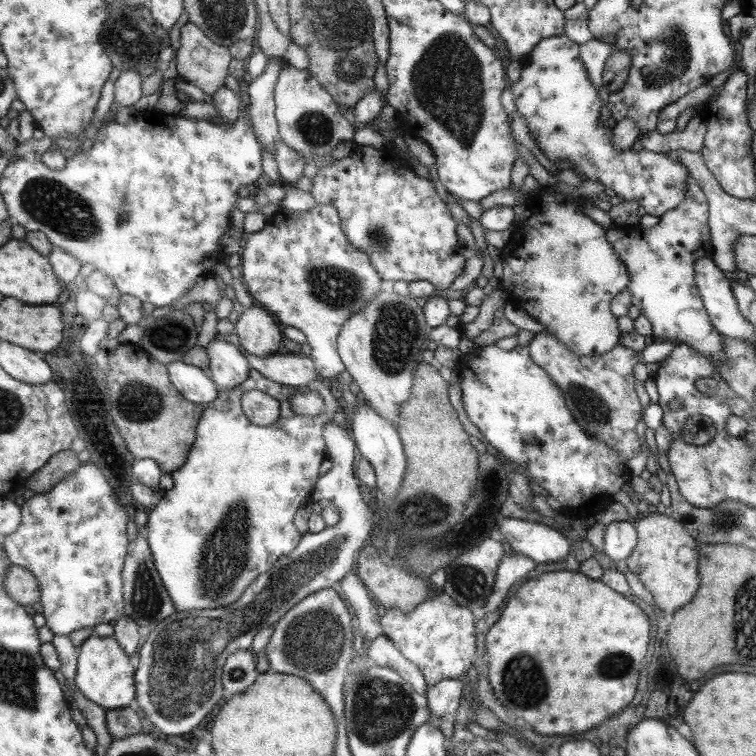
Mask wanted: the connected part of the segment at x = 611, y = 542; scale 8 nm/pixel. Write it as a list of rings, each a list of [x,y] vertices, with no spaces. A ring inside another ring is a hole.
[[[614,521],[606,525],[603,548],[614,562],[628,560],[636,544],[638,535],[634,521]]]

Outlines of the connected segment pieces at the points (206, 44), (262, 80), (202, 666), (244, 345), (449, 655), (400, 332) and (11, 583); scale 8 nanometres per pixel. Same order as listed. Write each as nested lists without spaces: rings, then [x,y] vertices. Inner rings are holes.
[[[188,22],[182,26],[180,34],[180,47],[176,51],[177,76],[194,86],[198,86],[208,95],[213,95],[220,87],[225,86],[228,68],[230,68],[230,52],[226,45],[219,45],[205,35],[204,30],[196,24]]]
[[[272,57],[268,67],[262,75],[253,78],[248,88],[250,103],[248,104],[248,116],[253,131],[257,133],[257,139],[273,155],[276,154],[276,143],[280,135],[280,128],[276,116],[276,96],[274,90],[280,68],[285,64],[281,57]]]
[[[334,421],[325,425],[324,431],[327,451],[330,452],[332,468],[318,480],[313,493],[313,502],[330,501],[339,510],[339,521],[327,526],[321,533],[306,533],[302,542],[290,554],[277,560],[269,571],[264,572],[246,588],[241,598],[226,606],[226,608],[212,608],[189,611],[174,611],[172,615],[161,620],[151,633],[142,641],[141,648],[136,652],[138,659],[137,670],[137,700],[136,707],[142,708],[150,722],[167,736],[182,736],[194,730],[212,706],[222,698],[222,677],[226,659],[238,650],[249,650],[258,631],[270,625],[275,625],[292,607],[296,607],[306,596],[322,589],[336,587],[350,572],[354,571],[356,558],[360,550],[369,546],[369,538],[373,532],[373,520],[366,510],[363,496],[366,491],[354,477],[356,461],[359,457],[356,442],[348,434],[348,430],[337,426]]]
[[[257,304],[244,309],[235,324],[240,347],[246,355],[267,358],[275,354],[282,345],[282,334],[278,330],[276,320]]]
[[[442,594],[435,596],[431,600],[421,602],[412,610],[412,612],[402,612],[400,609],[388,609],[381,616],[382,634],[384,634],[394,646],[410,660],[414,662],[420,672],[424,675],[428,687],[434,686],[446,679],[458,679],[462,681],[462,694],[466,700],[472,697],[473,682],[467,680],[466,670],[472,666],[472,660],[476,656],[476,638],[474,636],[474,618],[472,612],[464,605],[460,605],[457,601],[452,600],[450,596]]]
[[[380,291],[378,295],[374,295],[374,299],[366,303],[364,309],[360,309],[346,320],[341,334],[338,335],[337,352],[345,364],[345,370],[352,375],[354,382],[360,387],[360,400],[389,422],[400,420],[402,404],[409,400],[410,388],[413,388],[414,370],[418,369],[420,360],[423,360],[423,353],[427,349],[428,332],[431,330],[432,328],[426,326],[422,302],[412,296],[401,296],[395,291]]]
[[[10,566],[6,589],[20,604],[30,606],[42,600],[40,579],[30,570],[22,566]]]

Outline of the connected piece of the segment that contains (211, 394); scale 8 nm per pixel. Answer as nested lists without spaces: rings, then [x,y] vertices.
[[[172,362],[168,365],[168,372],[169,380],[185,400],[208,406],[220,395],[216,382],[196,365]]]

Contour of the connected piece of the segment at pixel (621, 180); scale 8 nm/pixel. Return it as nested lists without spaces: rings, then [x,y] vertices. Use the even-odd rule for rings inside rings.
[[[566,35],[550,36],[541,40],[521,62],[520,79],[518,82],[511,82],[510,88],[514,94],[516,112],[526,120],[530,135],[550,161],[571,161],[570,170],[581,171],[586,180],[600,180],[605,188],[614,190],[620,201],[636,200],[652,216],[661,217],[666,211],[678,207],[686,198],[686,180],[690,174],[680,160],[670,160],[666,153],[644,149],[635,152],[628,148],[620,154],[614,150],[613,130],[600,122],[602,98],[598,96],[598,88],[586,72],[585,64],[581,60],[581,46],[577,41],[570,40]]]

